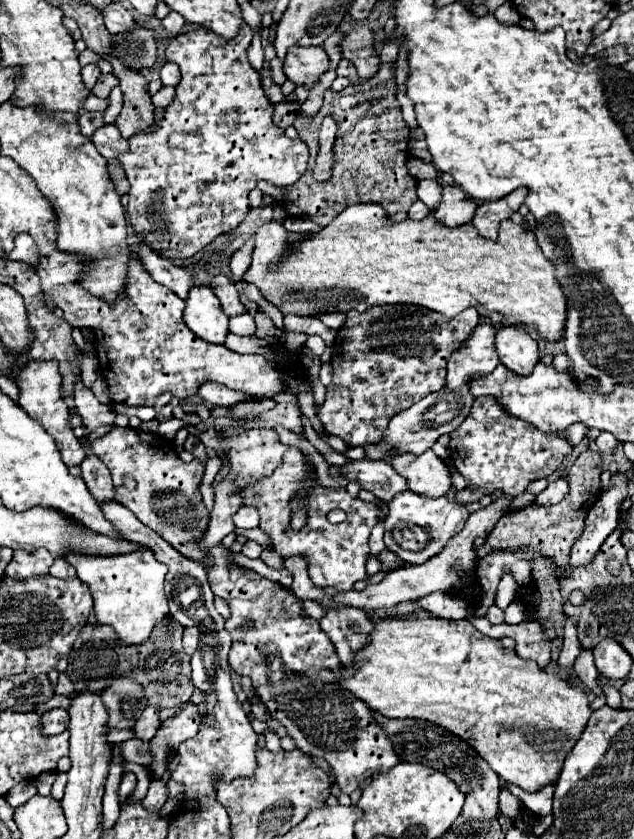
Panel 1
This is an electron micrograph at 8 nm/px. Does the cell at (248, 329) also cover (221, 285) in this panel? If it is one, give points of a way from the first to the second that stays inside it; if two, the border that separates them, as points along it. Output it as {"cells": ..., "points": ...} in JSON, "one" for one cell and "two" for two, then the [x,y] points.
{"cells":"two","points":[[229,318],[240,316],[242,313],[248,311]]}

